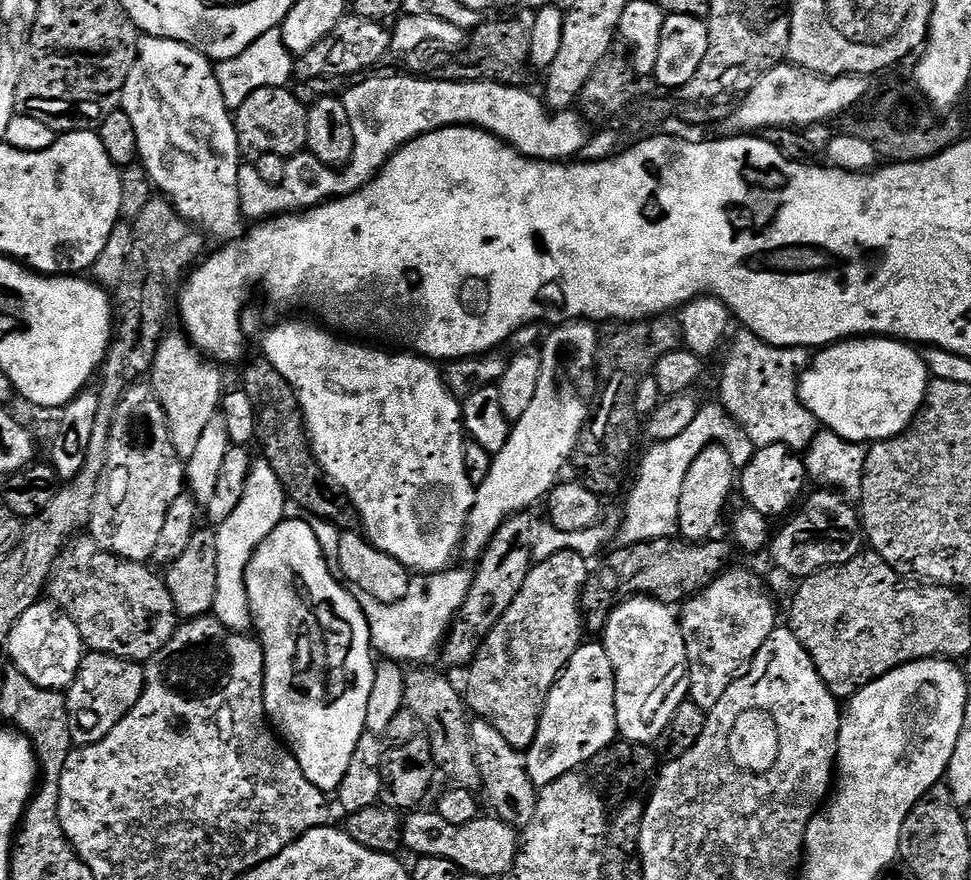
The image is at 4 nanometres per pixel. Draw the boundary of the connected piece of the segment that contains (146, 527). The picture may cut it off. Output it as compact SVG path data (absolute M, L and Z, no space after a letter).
M141 382L126 390L112 415L112 429L108 443L106 472L98 486L98 498L94 498L94 514L90 525L90 536L108 552L113 552L123 560L151 561L154 546L162 525L166 522L166 510L174 498L186 488L186 464L174 450L170 438L170 426L162 408L162 402L156 396L151 383Z

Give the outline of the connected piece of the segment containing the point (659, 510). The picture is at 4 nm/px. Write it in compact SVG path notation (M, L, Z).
M723 406L715 407L701 407L700 413L694 418L694 422L690 422L688 429L682 430L682 434L678 434L678 438L662 440L651 445L652 449L645 454L644 461L640 464L640 473L636 476L636 485L633 486L632 493L628 496L628 513L625 514L624 525L620 528L619 543L621 545L647 544L653 540L667 540L677 535L676 519L678 518L680 487L682 482L686 482L686 473L690 470L690 466L694 466L694 458L698 458L698 454L702 454L702 450L706 450L711 444L718 444L726 449L737 469L743 470L752 461L752 455L757 450L756 445L740 429L740 425L728 415Z

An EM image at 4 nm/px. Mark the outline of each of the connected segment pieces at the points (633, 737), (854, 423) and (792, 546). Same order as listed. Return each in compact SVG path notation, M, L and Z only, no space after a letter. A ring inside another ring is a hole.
M633 594L620 601L608 615L608 622L604 626L602 633L602 643L606 654L610 654L610 666L614 666L614 678L616 679L616 731L625 741L631 742L636 746L648 746L667 733L670 722L674 718L674 714L678 710L678 706L682 706L684 701L689 699L688 690L688 655L686 654L686 642L682 638L682 630L677 613L673 611L667 604L663 604L661 600L654 600L647 594Z
M883 336L842 340L821 348L800 373L800 400L825 429L867 445L902 434L920 414L930 377L923 355L903 340Z
M816 490L799 505L792 521L775 533L770 544L772 560L795 578L813 576L823 568L833 568L860 555L866 544L864 526L857 505L836 490Z

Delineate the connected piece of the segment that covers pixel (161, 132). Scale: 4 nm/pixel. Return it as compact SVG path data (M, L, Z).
M144 36L138 46L134 70L130 70L130 78L126 78L120 103L130 122L134 122L134 134L138 134L139 159L142 164L144 160L149 178L164 191L161 193L172 201L176 211L185 220L195 222L201 233L209 237L217 236L220 242L231 241L241 231L238 174L242 157L236 122L223 100L213 61L189 44L157 36Z

